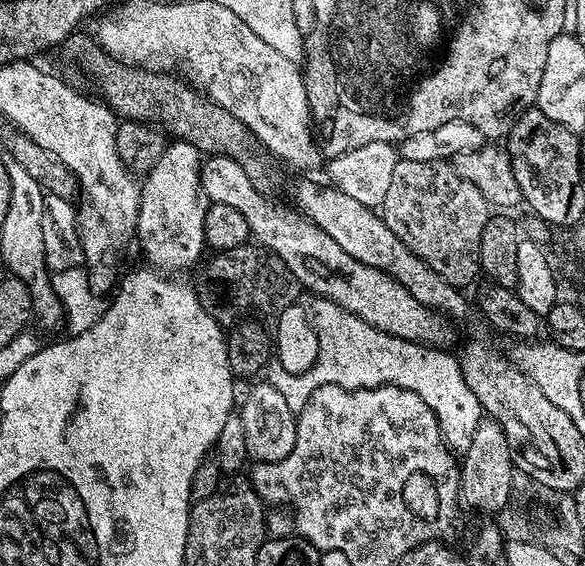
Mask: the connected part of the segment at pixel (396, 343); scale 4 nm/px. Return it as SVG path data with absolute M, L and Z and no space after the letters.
M320 302L317 312L318 333L321 335L321 358L315 371L302 379L302 395L310 395L317 387L341 387L344 391L359 391L362 387L403 387L416 393L428 405L438 422L442 440L455 453L464 453L468 445L472 445L472 433L476 425L482 422L484 412L480 401L472 389L468 389L468 381L464 381L461 362L454 359L446 349L439 349L420 343L409 343L407 339L392 337L364 321L360 321L352 313L348 313L335 303Z

